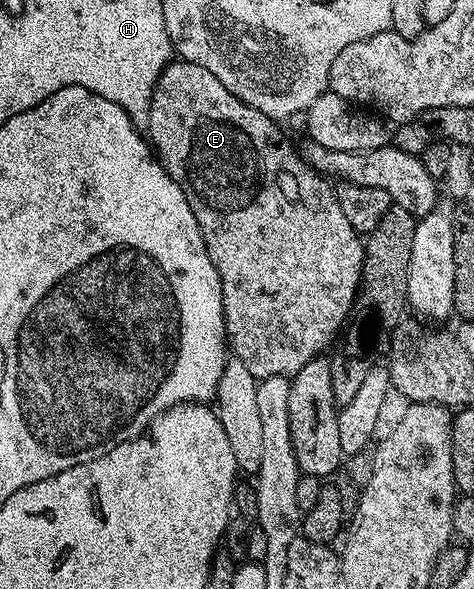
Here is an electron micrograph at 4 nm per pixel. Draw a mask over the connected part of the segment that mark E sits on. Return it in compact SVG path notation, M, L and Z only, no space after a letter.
M173 60L160 73L158 83L152 92L152 102L148 112L146 137L154 150L154 156L160 165L182 187L190 207L194 211L194 219L198 219L198 227L202 231L202 239L206 243L206 251L218 271L218 279L222 283L222 307L224 308L224 332L231 356L246 363L246 371L258 379L266 377L292 378L295 373L302 371L310 359L321 356L324 348L341 336L342 330L351 314L356 294L360 291L360 276L364 266L364 241L361 234L356 233L336 198L333 182L322 173L311 169L304 158L300 156L297 146L291 145L284 138L277 122L267 117L262 111L250 107L242 99L234 96L230 90L206 67L198 67L198 63Z

